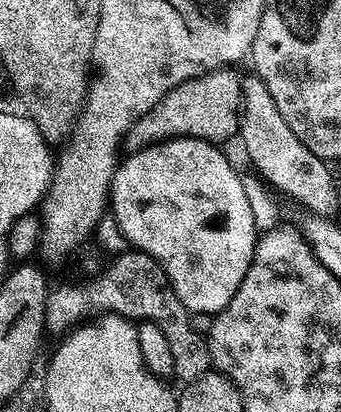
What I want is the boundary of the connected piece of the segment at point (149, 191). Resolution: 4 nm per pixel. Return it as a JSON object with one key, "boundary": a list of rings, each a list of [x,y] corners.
{"boundary":[[[176,137],[173,141],[162,141],[158,145],[150,145],[146,149],[141,149],[139,153],[131,153],[119,164],[118,170],[114,173],[110,184],[108,205],[116,223],[119,224],[120,231],[137,252],[146,253],[160,263],[160,267],[168,275],[172,291],[176,291],[180,303],[184,303],[184,307],[190,310],[191,314],[213,315],[219,313],[232,299],[232,295],[236,295],[240,283],[244,283],[244,275],[248,275],[250,270],[250,264],[254,258],[254,247],[258,243],[260,233],[259,230],[254,230],[256,210],[248,203],[247,182],[244,183],[241,179],[243,178],[240,173],[229,166],[229,160],[225,158],[221,148],[209,141],[201,141],[199,137]]]}

